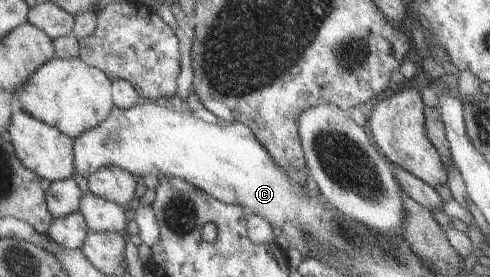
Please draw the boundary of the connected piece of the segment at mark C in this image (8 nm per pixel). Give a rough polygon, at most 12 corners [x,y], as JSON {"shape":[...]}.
{"shape":[[148,101],[76,137],[74,174],[176,177],[344,253],[339,211],[245,124]]}

